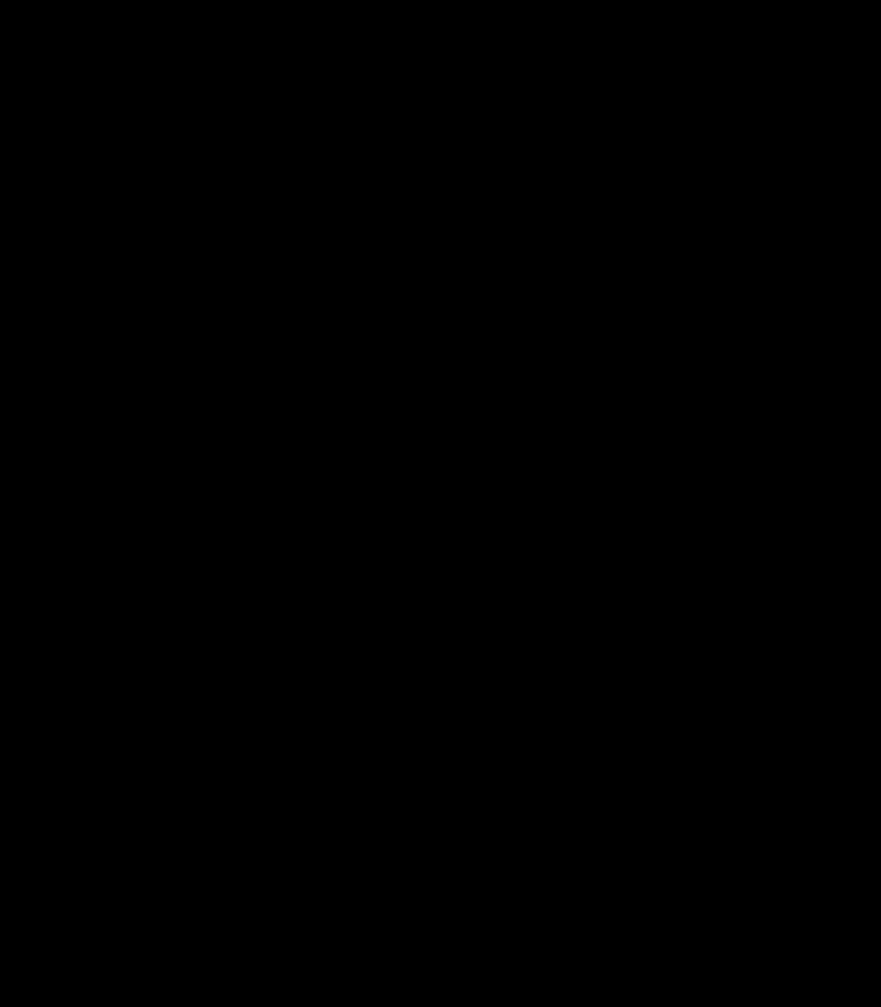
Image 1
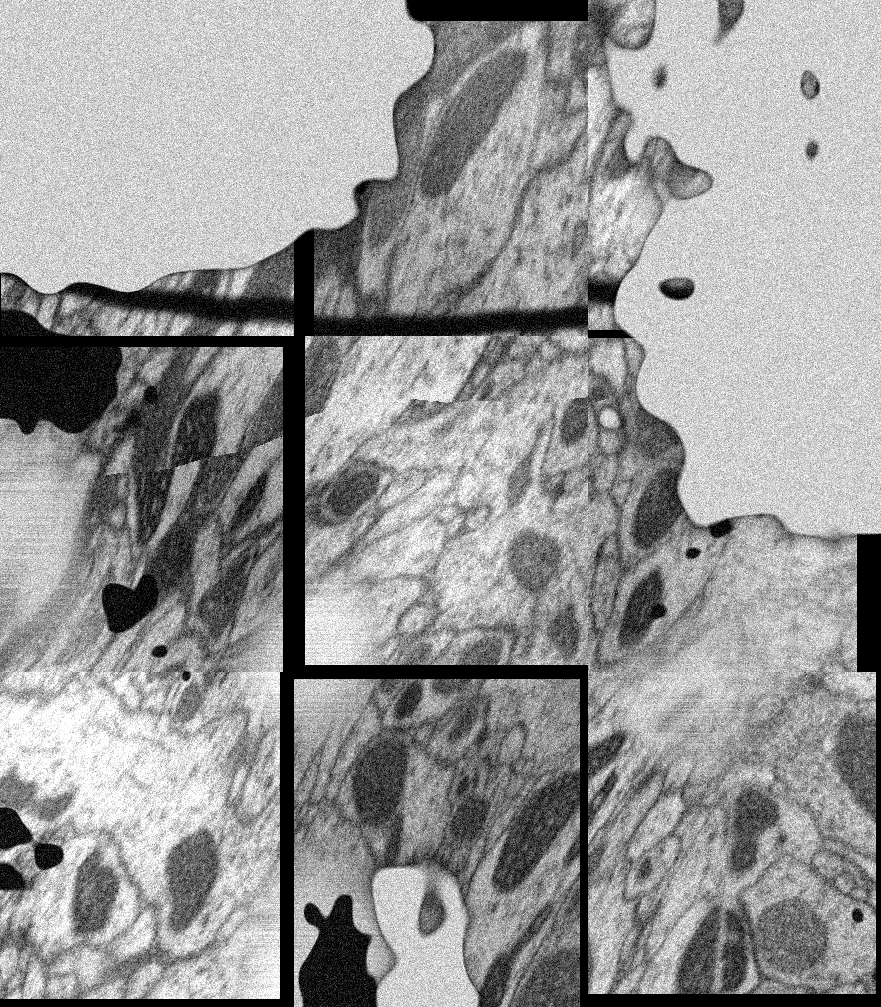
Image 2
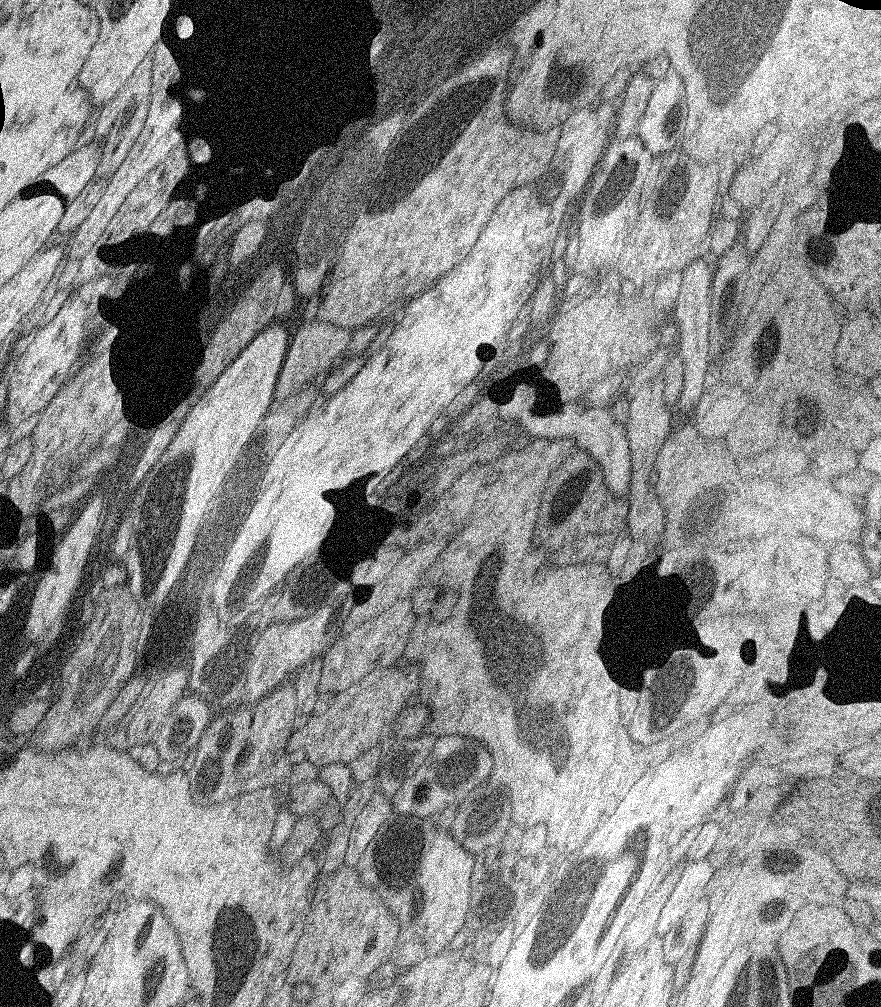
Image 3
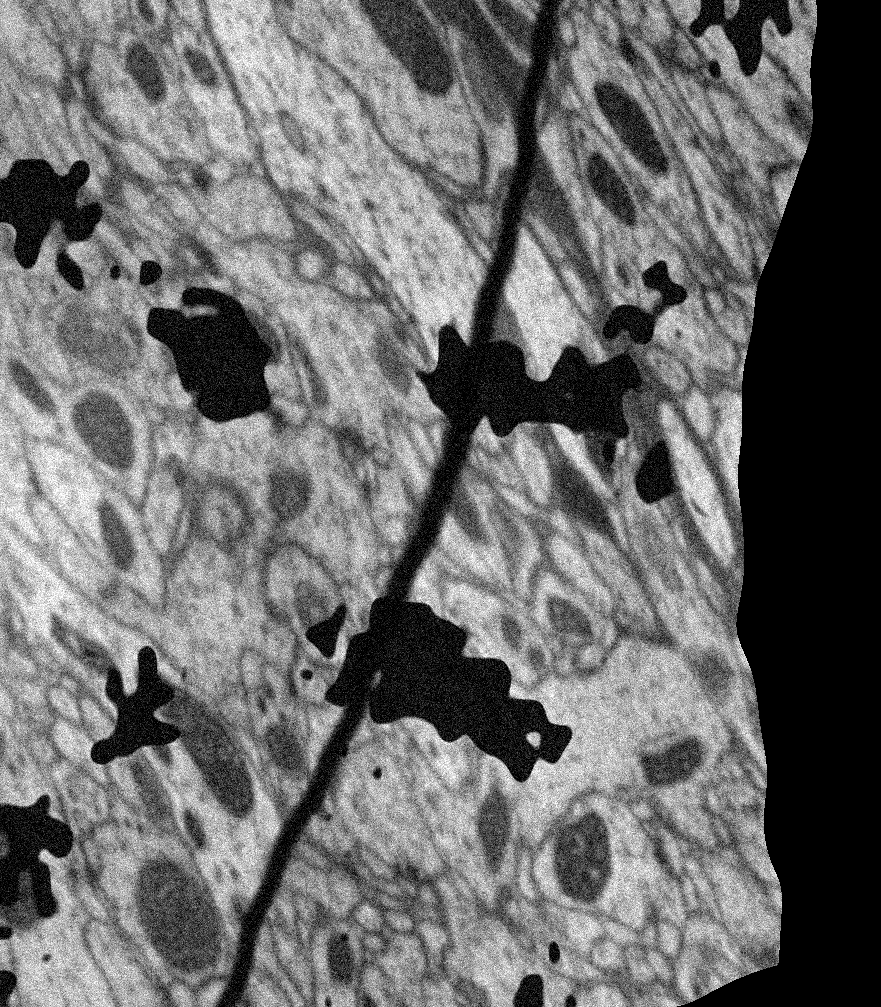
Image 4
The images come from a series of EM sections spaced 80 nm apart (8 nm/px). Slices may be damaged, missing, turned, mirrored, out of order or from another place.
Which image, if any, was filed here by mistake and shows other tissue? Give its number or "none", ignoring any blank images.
none

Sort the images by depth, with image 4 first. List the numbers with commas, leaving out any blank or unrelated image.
4, 2, 3

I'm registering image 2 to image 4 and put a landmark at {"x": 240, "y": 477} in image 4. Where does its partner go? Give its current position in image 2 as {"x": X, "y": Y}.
{"x": 573, "y": 556}

